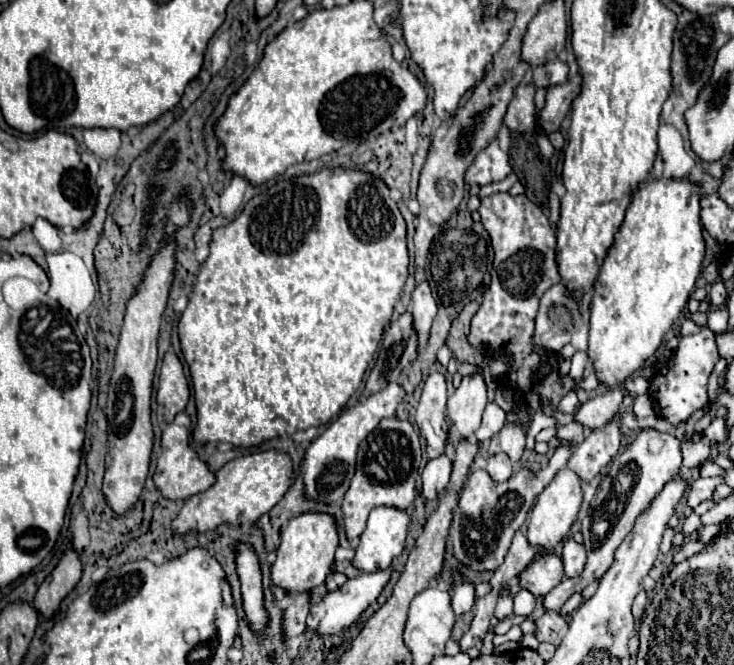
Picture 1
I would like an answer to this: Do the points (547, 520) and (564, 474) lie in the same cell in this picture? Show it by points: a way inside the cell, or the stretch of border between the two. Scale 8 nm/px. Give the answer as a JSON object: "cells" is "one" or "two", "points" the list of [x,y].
{"cells":"one","points":[[555,511]]}

